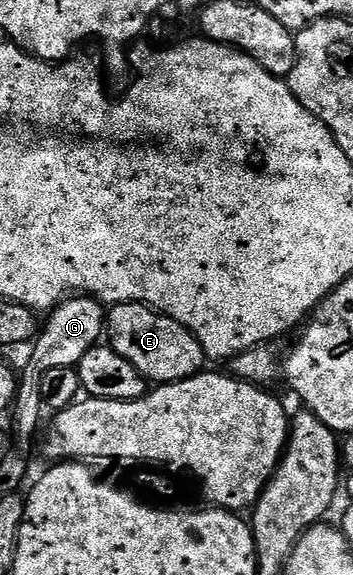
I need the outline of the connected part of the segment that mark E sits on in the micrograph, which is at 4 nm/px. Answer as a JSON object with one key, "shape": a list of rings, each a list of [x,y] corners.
{"shape":[[[122,302],[109,307],[105,333],[110,347],[154,384],[179,382],[201,374],[205,367],[202,365],[208,362],[204,348],[192,331],[142,302]]]}

